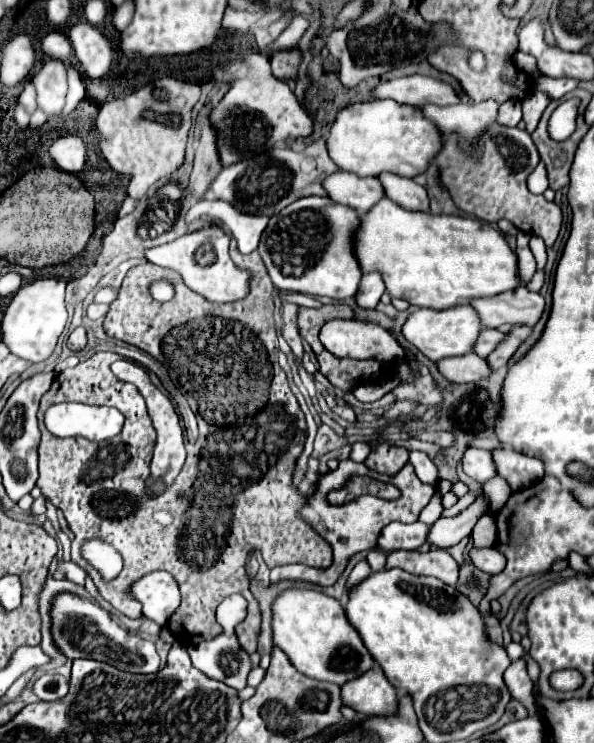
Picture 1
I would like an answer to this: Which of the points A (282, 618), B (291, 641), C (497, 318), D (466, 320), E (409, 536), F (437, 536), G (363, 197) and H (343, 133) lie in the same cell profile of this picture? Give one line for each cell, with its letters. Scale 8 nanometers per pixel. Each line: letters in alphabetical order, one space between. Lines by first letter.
A B
C
D
E
F
G
H

